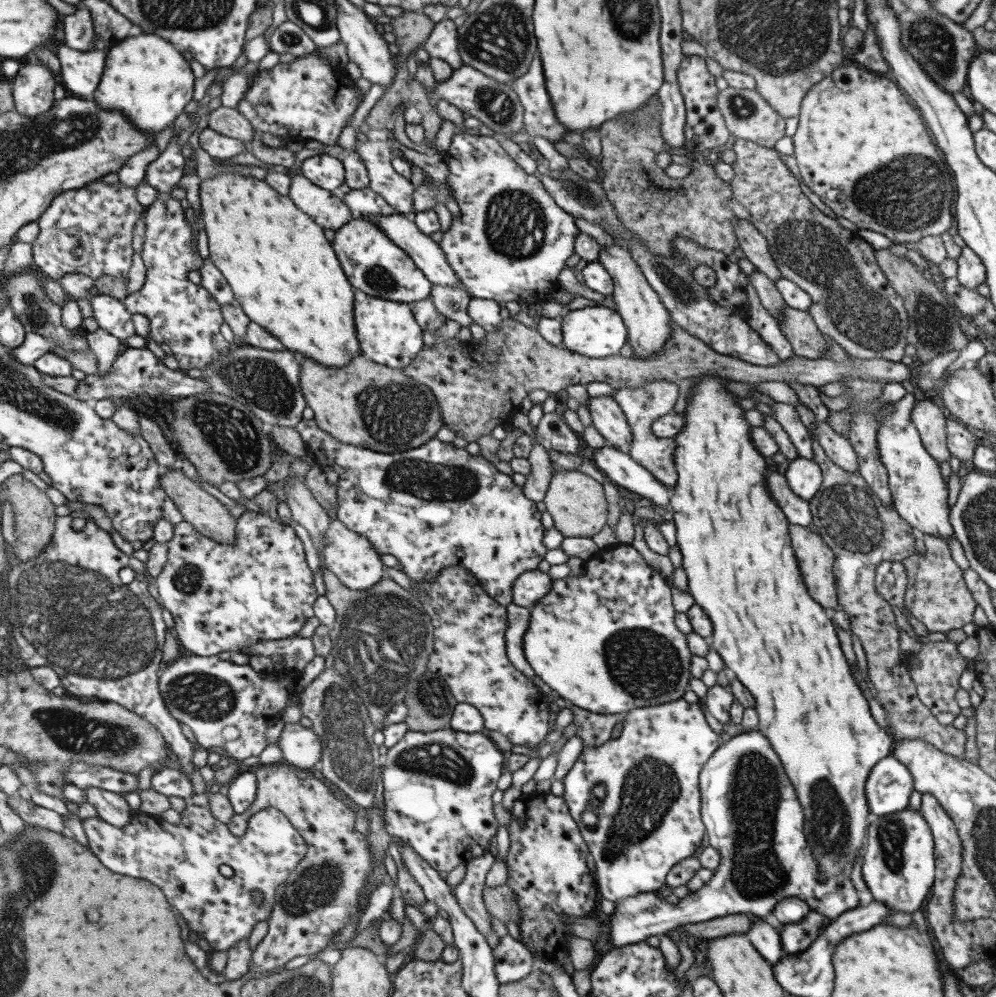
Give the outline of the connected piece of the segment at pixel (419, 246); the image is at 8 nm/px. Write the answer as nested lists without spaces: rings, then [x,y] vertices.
[[[395,212],[385,216],[365,215],[363,217],[377,226],[379,231],[381,231],[393,245],[404,250],[405,254],[415,263],[415,266],[425,275],[425,278],[431,285],[438,284],[441,286],[456,286],[462,288],[455,273],[452,272],[451,267],[447,264],[445,255],[442,254],[438,244],[435,244],[435,242],[428,236],[425,236],[425,234],[421,234],[421,232],[415,228],[413,221],[411,222],[401,213]]]

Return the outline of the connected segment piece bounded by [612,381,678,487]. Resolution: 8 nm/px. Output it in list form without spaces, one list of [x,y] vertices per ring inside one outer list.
[[[653,381],[645,383],[641,388],[616,389],[612,394],[612,399],[622,410],[630,428],[631,440],[628,455],[649,471],[657,482],[663,486],[673,487],[678,477],[673,460],[677,444],[673,438],[655,436],[652,433],[652,424],[656,418],[672,410],[672,406],[677,400],[677,386],[669,381]]]

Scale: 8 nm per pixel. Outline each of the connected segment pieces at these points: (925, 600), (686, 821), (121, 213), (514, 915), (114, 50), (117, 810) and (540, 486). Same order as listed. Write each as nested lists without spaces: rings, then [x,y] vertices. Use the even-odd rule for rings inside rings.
[[[922,534],[921,542],[925,553],[913,553],[902,560],[906,575],[904,606],[926,630],[930,632],[949,632],[972,622],[975,602],[968,592],[962,578],[962,569],[950,557],[947,542],[934,535]]]
[[[682,698],[665,702],[657,706],[643,706],[642,708],[632,709],[626,713],[625,719],[622,721],[623,729],[619,737],[609,739],[601,746],[584,746],[579,756],[575,759],[569,772],[560,780],[563,785],[563,793],[560,796],[568,808],[568,813],[576,822],[581,838],[585,841],[587,852],[591,855],[591,860],[595,864],[595,872],[593,878],[598,890],[598,896],[611,900],[611,902],[623,900],[629,896],[635,896],[642,892],[663,893],[665,889],[664,880],[666,874],[672,869],[672,866],[681,860],[691,857],[696,848],[699,848],[701,840],[703,840],[704,826],[700,819],[700,792],[698,789],[698,774],[701,767],[708,761],[713,751],[720,744],[719,735],[713,732],[713,729],[705,721],[702,710],[699,710],[699,704],[687,703]],[[603,783],[606,786],[605,796],[600,800],[599,806],[593,808],[590,801],[590,790],[594,784]],[[591,811],[596,816],[596,823],[592,826],[585,825],[581,821],[579,815],[582,812]]]
[[[97,180],[83,188],[66,190],[58,194],[35,218],[38,222],[38,234],[31,244],[33,268],[55,281],[67,273],[81,273],[92,279],[103,275],[124,278],[131,266],[133,225],[145,208],[135,200],[135,189],[136,186],[127,187],[120,182],[104,184],[101,180]]]
[[[506,884],[492,886],[491,888],[484,886],[482,888],[482,897],[485,908],[491,917],[498,918],[504,924],[507,920],[512,920],[518,926],[520,912],[516,898],[514,901],[514,894]]]
[[[142,32],[125,37],[106,50],[99,84],[89,99],[101,110],[123,114],[139,132],[154,136],[183,113],[193,95],[193,80],[181,51],[156,34]]]
[[[90,786],[83,788],[86,794],[86,802],[91,804],[101,820],[121,828],[130,822],[131,812],[127,803],[118,793],[101,790]]]
[[[533,443],[530,454],[527,458],[529,473],[525,475],[525,482],[521,490],[525,498],[536,503],[543,500],[545,491],[548,489],[548,484],[552,477],[552,460],[548,457],[546,450],[539,444]]]

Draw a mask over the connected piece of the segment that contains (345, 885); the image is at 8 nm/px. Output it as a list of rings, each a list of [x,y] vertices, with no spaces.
[[[282,762],[273,765],[263,765],[255,770],[256,793],[251,805],[241,814],[234,814],[228,822],[229,832],[233,836],[241,836],[245,832],[248,818],[258,810],[274,808],[280,810],[301,835],[306,845],[306,853],[301,861],[290,872],[290,875],[274,892],[274,901],[267,915],[267,932],[250,951],[248,972],[266,973],[269,970],[282,968],[295,956],[316,954],[328,946],[332,936],[353,916],[359,915],[360,902],[367,899],[376,886],[366,888],[366,880],[372,869],[373,857],[368,850],[366,836],[353,829],[355,815],[350,809],[333,797],[329,789],[315,777],[309,775],[304,779],[298,778],[293,771],[295,767]]]

